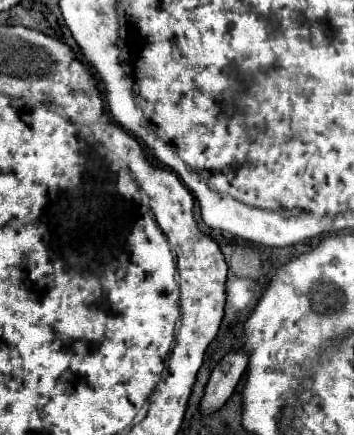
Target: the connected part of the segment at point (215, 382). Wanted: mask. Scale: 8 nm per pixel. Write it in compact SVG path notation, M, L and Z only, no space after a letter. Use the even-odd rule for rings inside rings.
M242 351L236 353L228 353L212 371L210 381L206 385L206 393L200 401L200 411L204 415L212 415L214 411L218 411L234 393L242 373L246 371L248 365L248 357Z

